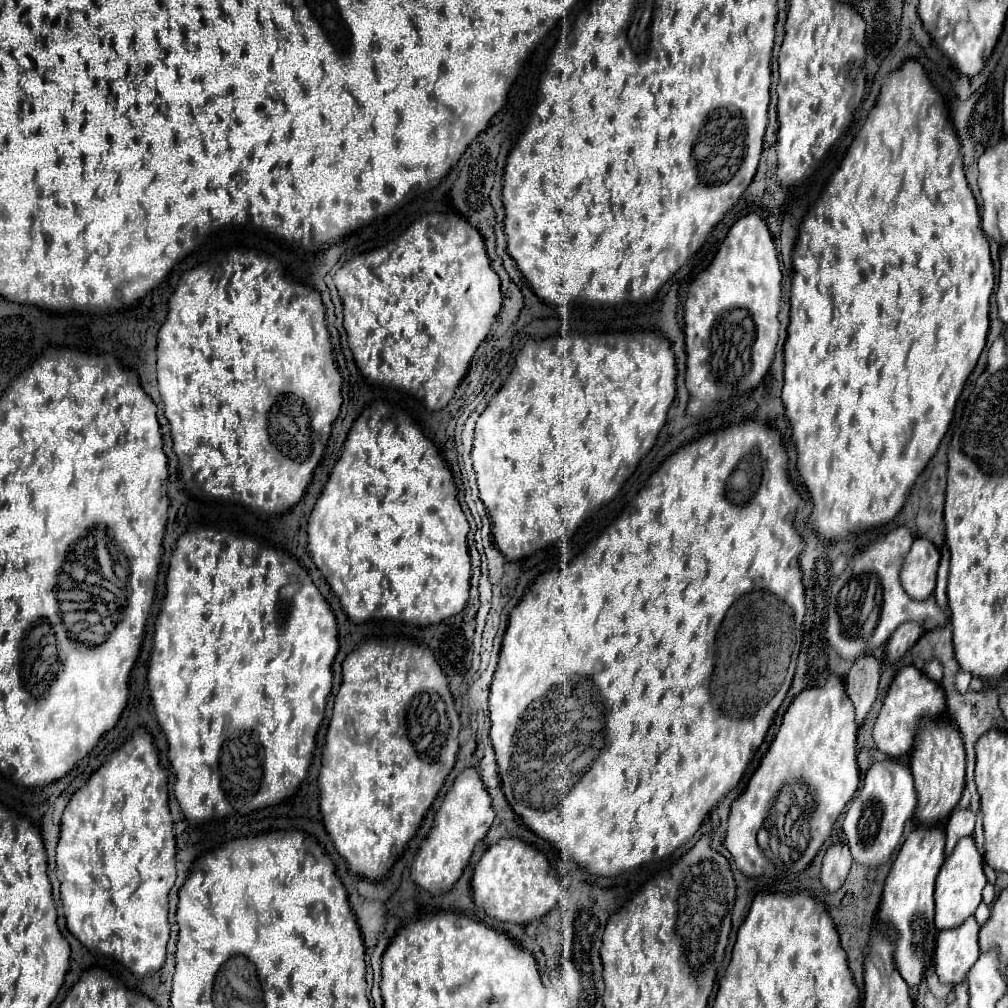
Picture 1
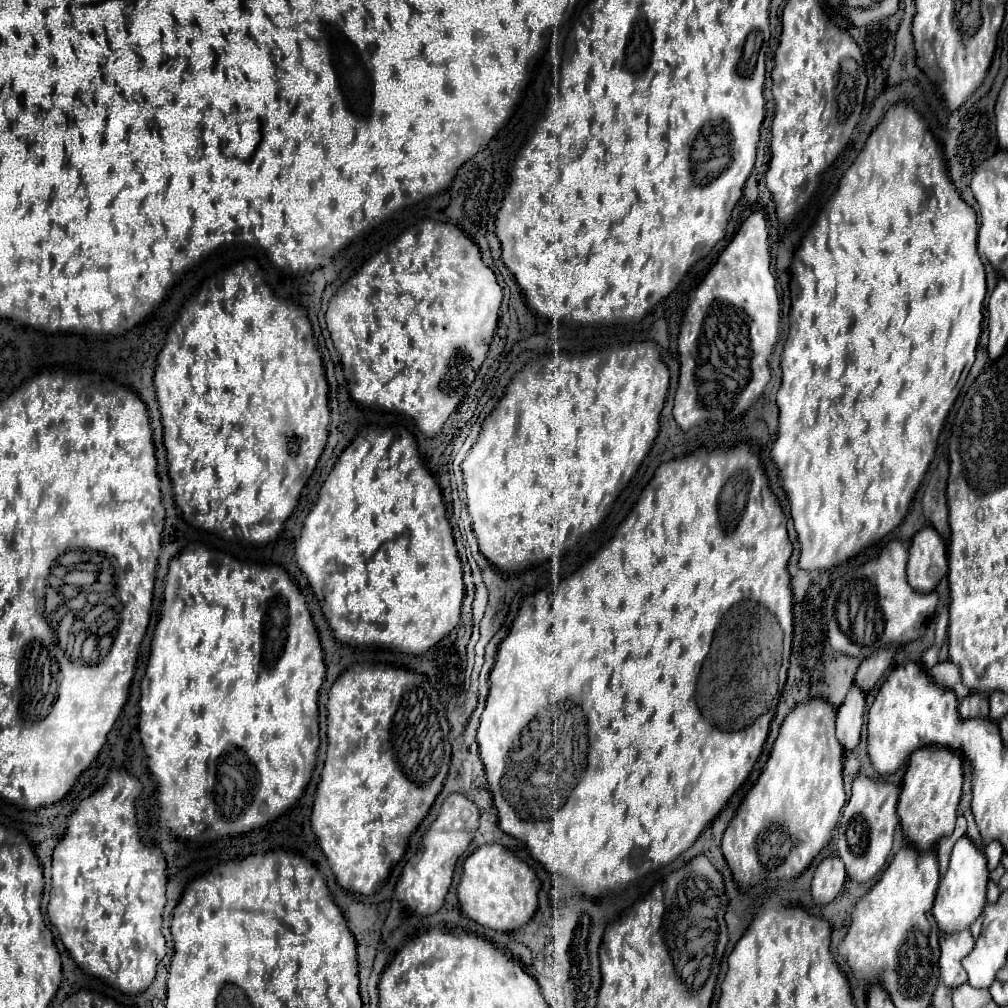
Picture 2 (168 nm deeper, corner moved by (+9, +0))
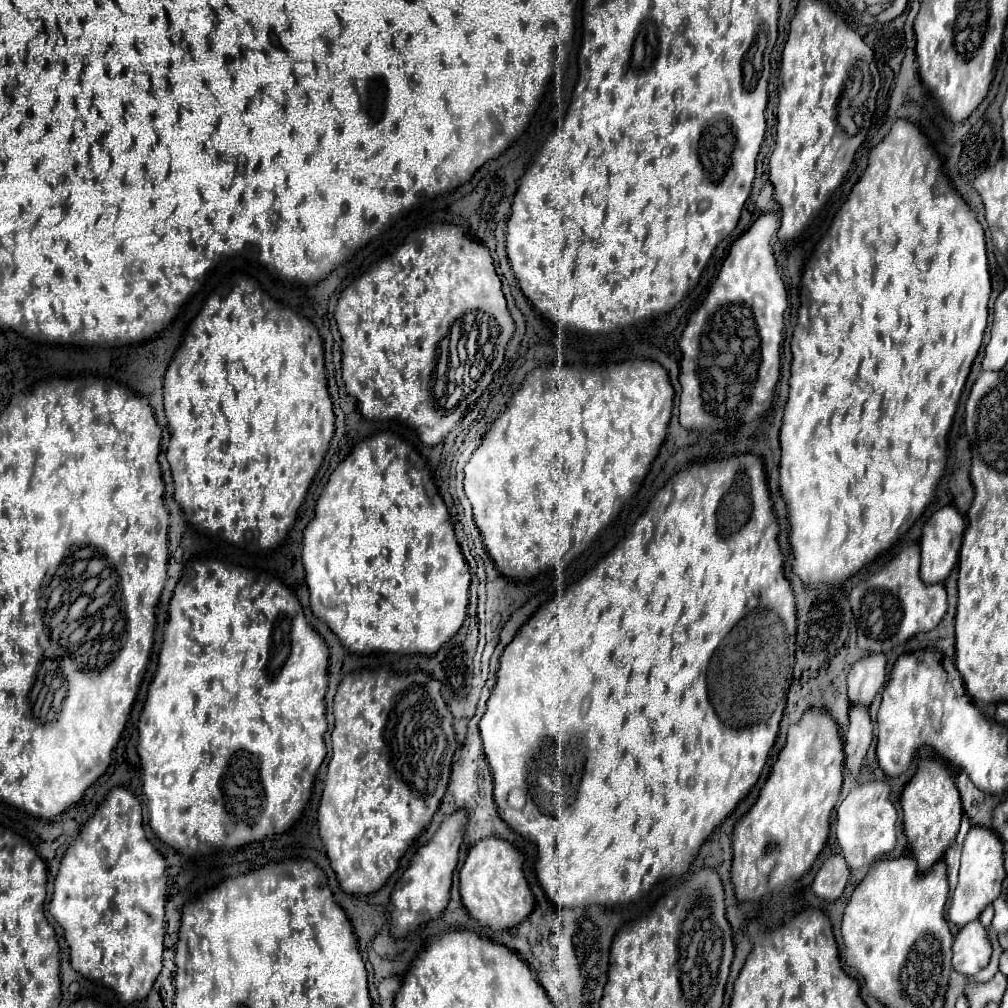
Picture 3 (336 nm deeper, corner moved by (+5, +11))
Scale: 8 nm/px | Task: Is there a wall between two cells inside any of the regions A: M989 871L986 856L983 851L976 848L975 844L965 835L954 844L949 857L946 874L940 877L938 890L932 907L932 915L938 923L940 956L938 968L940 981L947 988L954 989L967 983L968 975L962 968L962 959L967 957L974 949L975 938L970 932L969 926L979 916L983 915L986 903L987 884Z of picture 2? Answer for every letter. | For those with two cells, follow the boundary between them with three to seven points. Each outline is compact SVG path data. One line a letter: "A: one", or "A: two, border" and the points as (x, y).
A: two, border (968, 929), (961, 928), (956, 931), (942, 932), (940, 934)

